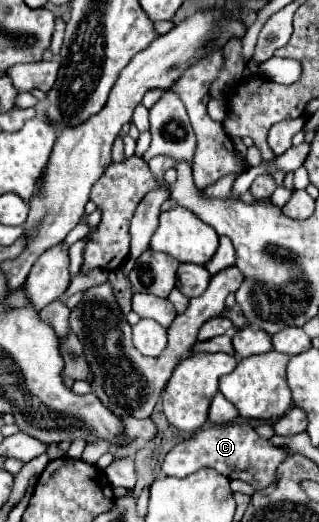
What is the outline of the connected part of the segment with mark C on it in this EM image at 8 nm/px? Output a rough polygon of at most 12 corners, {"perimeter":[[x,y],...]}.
{"perimeter":[[250,425],[198,431],[164,457],[162,473],[212,467],[254,489],[286,453]]}

